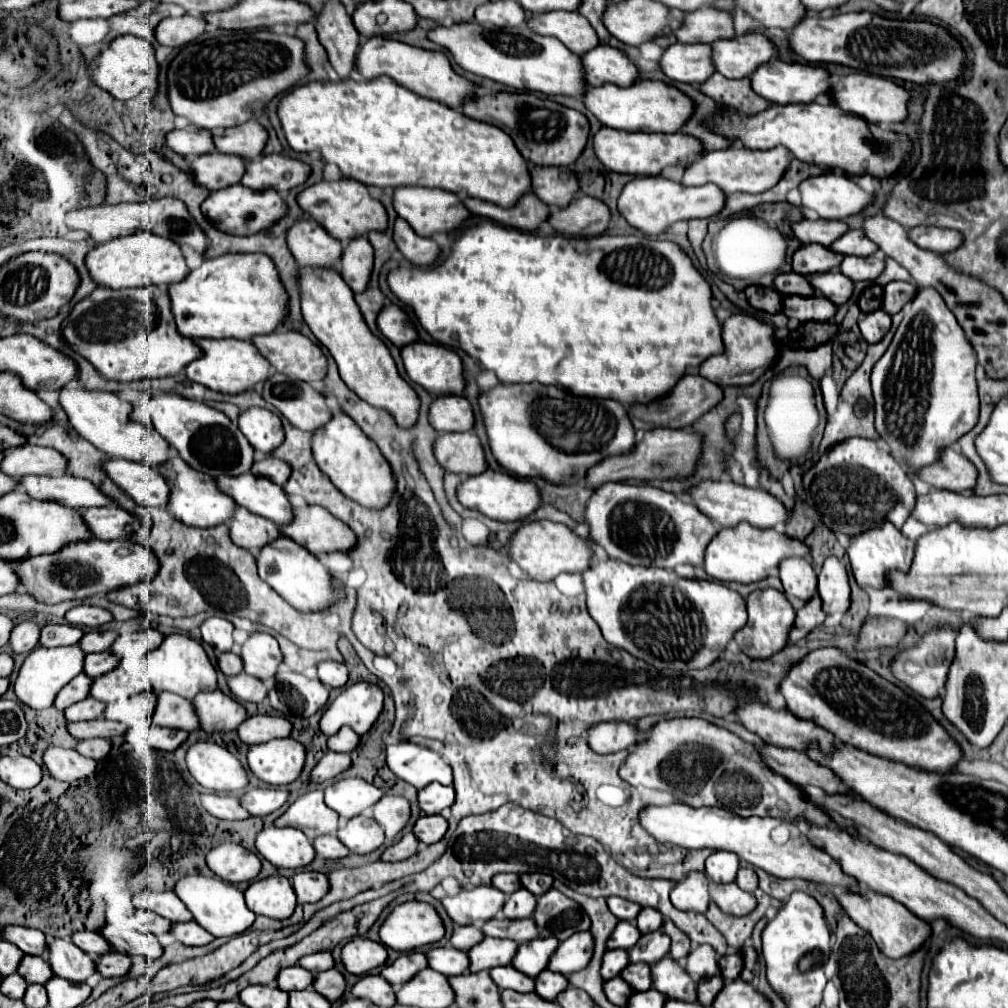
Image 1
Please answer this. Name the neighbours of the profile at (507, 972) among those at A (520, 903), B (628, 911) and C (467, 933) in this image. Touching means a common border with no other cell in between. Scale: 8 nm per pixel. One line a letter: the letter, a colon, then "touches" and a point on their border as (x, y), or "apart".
A: apart
B: apart
C: apart

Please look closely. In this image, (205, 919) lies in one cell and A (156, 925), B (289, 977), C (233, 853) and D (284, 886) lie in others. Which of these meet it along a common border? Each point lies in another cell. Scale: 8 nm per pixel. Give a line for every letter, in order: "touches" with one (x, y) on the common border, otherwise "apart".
A: apart
B: apart
C: touches (227, 881)
D: touches (246, 904)

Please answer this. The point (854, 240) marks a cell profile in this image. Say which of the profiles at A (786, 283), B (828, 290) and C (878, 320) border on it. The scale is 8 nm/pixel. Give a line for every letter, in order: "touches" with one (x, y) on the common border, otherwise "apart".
A: apart
B: apart
C: apart

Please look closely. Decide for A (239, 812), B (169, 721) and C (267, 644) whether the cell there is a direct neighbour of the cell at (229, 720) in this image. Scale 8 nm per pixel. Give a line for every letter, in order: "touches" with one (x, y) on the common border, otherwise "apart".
A: apart
B: touches (197, 714)
C: apart

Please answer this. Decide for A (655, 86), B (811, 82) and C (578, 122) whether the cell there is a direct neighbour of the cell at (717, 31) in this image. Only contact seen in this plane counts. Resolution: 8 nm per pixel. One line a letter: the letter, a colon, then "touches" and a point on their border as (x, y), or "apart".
A: apart
B: apart
C: apart

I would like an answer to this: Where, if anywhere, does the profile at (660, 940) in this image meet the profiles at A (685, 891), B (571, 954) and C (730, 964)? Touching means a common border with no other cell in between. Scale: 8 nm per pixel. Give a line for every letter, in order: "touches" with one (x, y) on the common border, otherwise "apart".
A: apart
B: apart
C: apart

